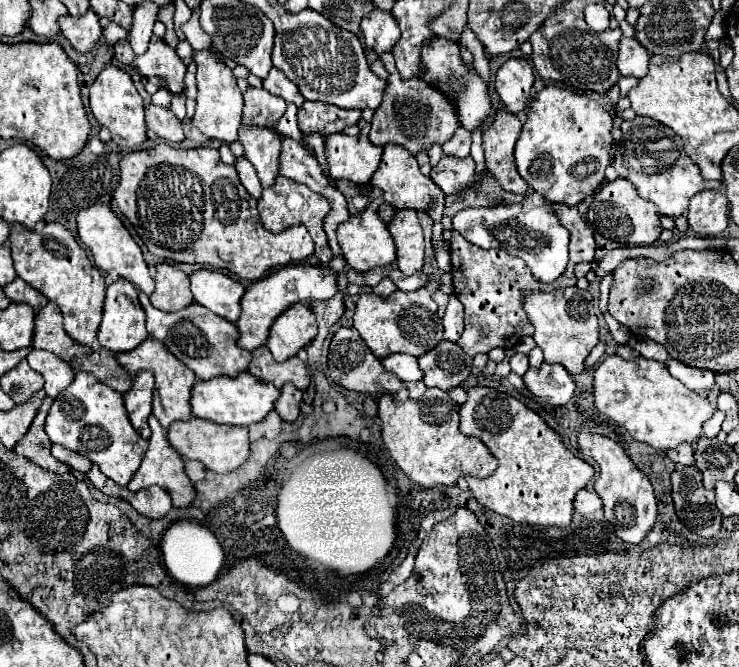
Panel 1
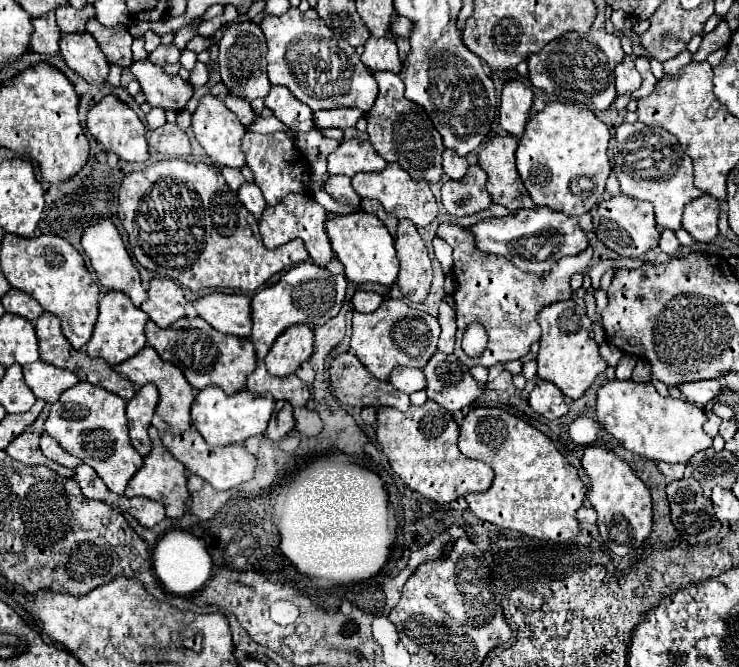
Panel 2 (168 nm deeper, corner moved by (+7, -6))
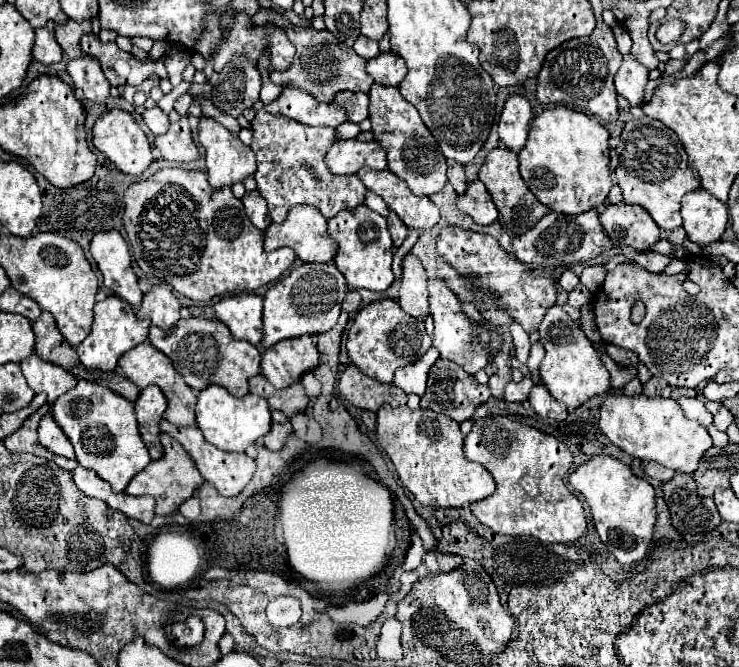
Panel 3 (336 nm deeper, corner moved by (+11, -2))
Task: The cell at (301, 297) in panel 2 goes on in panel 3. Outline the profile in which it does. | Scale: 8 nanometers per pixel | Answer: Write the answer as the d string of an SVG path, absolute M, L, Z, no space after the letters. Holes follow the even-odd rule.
M301 264L301 266L293 268L291 274L281 278L263 296L263 340L261 340L261 346L269 348L269 346L273 346L281 340L287 340L287 338L297 338L303 334L319 334L319 332L333 328L339 320L341 302L347 292L345 288L347 288L345 278L333 264Z

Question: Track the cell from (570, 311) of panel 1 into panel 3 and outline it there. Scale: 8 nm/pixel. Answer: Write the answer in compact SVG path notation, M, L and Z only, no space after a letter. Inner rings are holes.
M553 304L547 310L539 326L539 336L541 336L541 344L545 346L545 358L541 362L543 384L557 400L567 404L569 410L581 406L587 398L595 394L611 390L609 370L603 366L599 352L591 346L589 338L583 334L579 324L563 310L563 306Z

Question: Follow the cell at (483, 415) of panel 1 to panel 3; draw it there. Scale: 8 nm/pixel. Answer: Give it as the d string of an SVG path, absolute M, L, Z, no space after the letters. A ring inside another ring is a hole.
M487 416L473 422L471 432L465 436L463 452L467 460L483 464L497 484L497 490L487 500L469 506L477 520L493 532L533 536L544 544L566 544L587 532L583 504L567 484L573 456L557 438L507 416Z

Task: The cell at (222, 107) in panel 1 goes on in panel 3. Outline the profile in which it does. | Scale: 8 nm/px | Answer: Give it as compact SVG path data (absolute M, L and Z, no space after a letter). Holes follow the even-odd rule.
M201 116L199 118L199 142L205 148L205 164L207 164L207 174L209 174L209 184L213 188L221 186L231 186L235 182L243 182L247 176L255 174L255 152L251 146L243 144L239 140L239 134L227 130L221 126L217 120Z

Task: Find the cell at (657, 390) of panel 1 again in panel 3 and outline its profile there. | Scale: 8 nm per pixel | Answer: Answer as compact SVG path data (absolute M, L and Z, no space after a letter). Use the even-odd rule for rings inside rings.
M611 390L605 394L599 410L599 428L623 452L641 460L655 460L665 468L687 474L695 472L699 458L711 448L711 436L707 428L699 422L687 420L679 402L663 396L629 396L621 390Z

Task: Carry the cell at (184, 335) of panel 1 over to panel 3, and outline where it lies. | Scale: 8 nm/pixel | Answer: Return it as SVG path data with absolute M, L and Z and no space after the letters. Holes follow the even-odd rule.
M189 318L185 320L185 330L177 332L163 332L157 326L149 328L149 342L167 354L175 366L175 370L185 378L191 388L203 390L209 384L219 384L233 396L245 396L249 392L247 380L261 372L261 358L257 346L237 340L231 336L229 328L219 320L207 318Z

